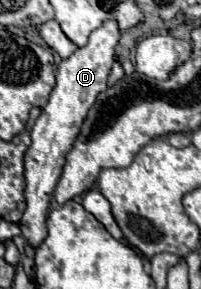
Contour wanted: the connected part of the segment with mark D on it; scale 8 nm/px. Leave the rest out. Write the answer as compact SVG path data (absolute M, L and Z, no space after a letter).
M105 20L101 28L93 30L89 36L89 42L83 48L77 48L69 58L61 60L57 66L57 84L49 96L47 106L43 108L41 116L37 118L33 130L31 130L31 146L25 152L25 200L27 210L21 218L21 232L25 240L31 246L39 246L43 238L47 236L45 218L51 206L51 194L53 188L61 176L61 168L65 164L65 156L69 148L73 148L73 140L77 138L77 132L81 132L81 124L85 122L85 116L89 108L95 104L97 96L107 88L107 76L113 66L115 46L121 40L121 32L117 28L117 20Z

